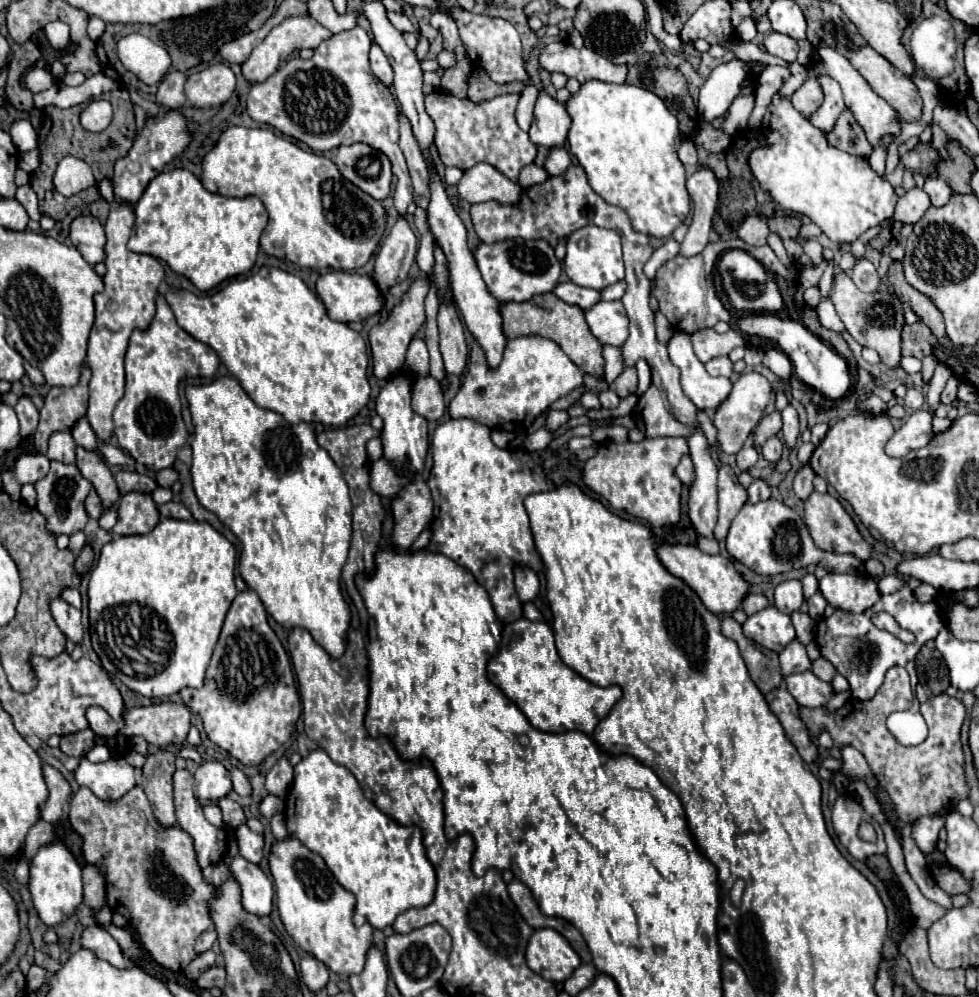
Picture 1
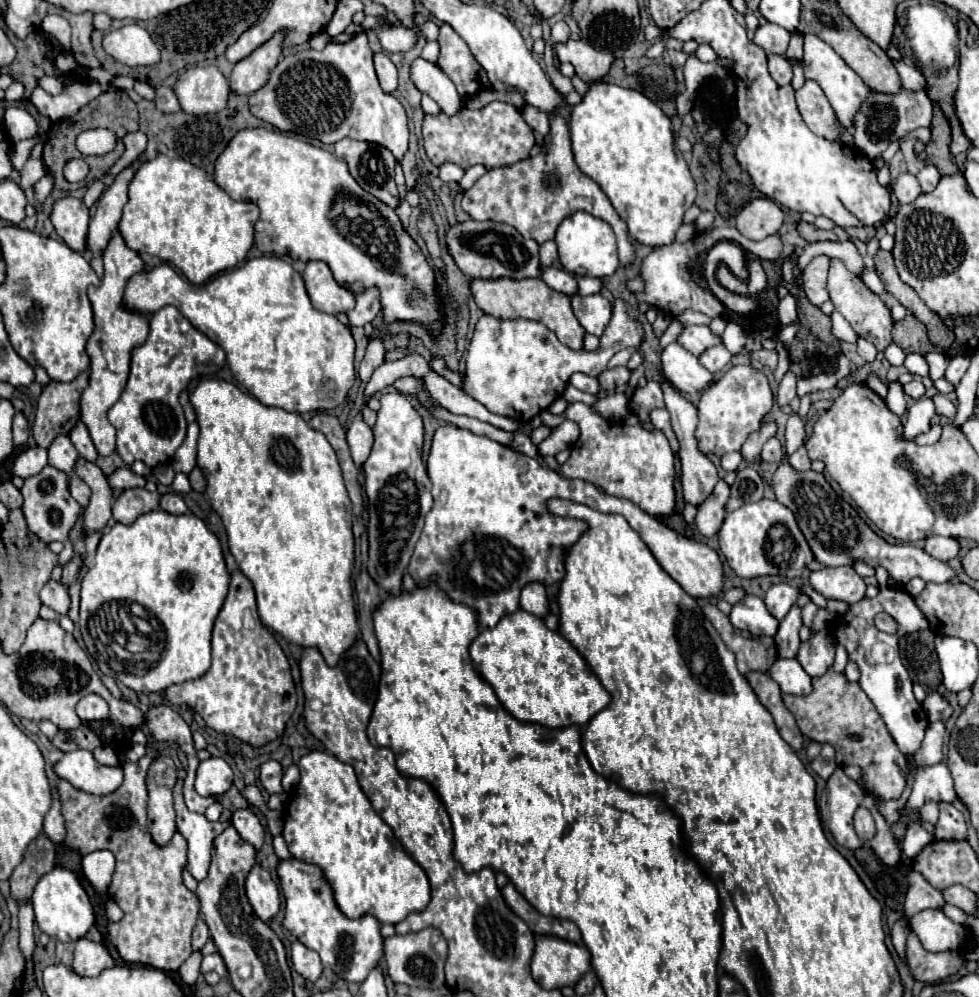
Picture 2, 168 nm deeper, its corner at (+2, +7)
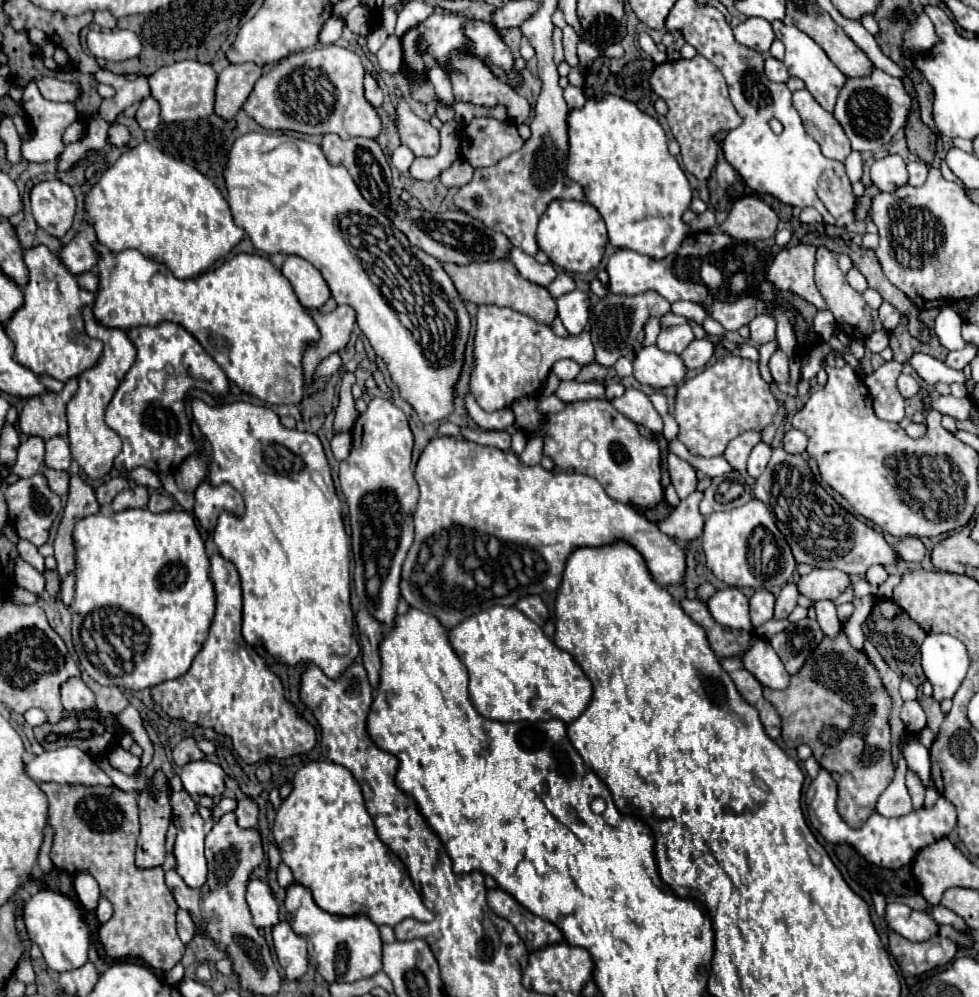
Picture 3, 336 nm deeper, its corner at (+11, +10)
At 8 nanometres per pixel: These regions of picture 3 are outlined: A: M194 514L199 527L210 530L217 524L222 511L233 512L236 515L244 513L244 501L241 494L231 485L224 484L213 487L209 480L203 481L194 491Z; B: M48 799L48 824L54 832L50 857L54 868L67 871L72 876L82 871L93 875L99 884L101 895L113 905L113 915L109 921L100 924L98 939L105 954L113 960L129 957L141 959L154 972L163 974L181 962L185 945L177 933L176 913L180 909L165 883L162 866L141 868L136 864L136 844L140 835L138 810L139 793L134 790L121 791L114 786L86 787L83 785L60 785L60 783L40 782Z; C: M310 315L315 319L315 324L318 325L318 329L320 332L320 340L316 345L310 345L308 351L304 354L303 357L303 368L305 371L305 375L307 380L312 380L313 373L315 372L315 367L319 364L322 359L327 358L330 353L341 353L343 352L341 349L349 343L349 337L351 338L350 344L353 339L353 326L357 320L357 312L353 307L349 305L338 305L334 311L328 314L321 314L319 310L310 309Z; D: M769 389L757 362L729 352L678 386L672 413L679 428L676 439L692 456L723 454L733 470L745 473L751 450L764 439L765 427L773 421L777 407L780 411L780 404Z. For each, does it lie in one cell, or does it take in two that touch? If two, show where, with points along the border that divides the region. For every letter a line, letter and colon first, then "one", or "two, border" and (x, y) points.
A: one
B: one
C: one
D: two, border (763, 433), (759, 430), (745, 430), (737, 435), (721, 453)

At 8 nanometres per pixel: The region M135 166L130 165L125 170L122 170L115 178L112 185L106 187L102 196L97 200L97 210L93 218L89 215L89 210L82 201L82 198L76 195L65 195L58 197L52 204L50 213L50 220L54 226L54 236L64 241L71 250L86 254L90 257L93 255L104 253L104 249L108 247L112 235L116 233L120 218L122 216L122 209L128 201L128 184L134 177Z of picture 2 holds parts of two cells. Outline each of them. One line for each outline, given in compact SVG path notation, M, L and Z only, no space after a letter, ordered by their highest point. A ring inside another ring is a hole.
M134 165L122 170L116 176L114 183L106 187L97 200L97 210L95 216L90 219L86 236L86 256L104 253L112 235L116 233L123 206L128 201L128 184L134 177L134 171Z
M74 194L58 197L51 208L50 220L54 226L54 236L64 241L71 250L85 254L91 217L82 198L76 198Z

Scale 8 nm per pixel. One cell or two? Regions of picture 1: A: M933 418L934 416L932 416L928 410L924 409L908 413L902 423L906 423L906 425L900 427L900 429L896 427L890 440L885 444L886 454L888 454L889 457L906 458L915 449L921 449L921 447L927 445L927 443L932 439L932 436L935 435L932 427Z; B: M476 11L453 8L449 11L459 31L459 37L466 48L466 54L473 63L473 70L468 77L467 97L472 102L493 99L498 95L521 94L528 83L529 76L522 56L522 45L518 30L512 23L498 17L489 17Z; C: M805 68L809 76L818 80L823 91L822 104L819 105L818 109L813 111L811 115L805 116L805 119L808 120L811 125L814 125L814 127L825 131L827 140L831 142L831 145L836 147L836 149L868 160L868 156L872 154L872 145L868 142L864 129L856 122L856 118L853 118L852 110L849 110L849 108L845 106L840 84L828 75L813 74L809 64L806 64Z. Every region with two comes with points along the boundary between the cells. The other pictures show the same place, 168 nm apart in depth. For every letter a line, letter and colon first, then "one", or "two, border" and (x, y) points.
A: one
B: two, border (474, 67), (481, 66), (495, 82), (522, 81), (525, 83)
C: two, border (844, 105), (832, 128), (825, 132)

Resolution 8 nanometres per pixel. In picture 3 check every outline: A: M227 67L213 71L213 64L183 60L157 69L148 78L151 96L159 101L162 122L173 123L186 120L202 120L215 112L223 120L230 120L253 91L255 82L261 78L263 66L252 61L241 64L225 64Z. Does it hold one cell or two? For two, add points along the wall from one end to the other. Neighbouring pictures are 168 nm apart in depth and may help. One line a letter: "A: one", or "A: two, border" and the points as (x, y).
A: two, border (219, 71), (215, 83), (214, 111)

